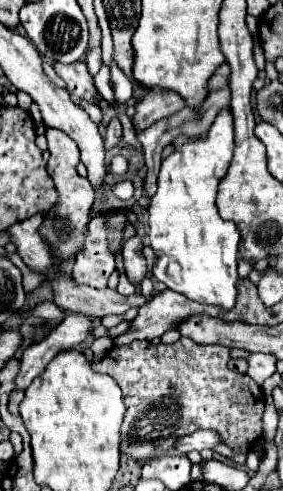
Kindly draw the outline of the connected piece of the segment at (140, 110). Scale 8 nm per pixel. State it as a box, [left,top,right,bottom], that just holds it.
[131,90,185,132]

